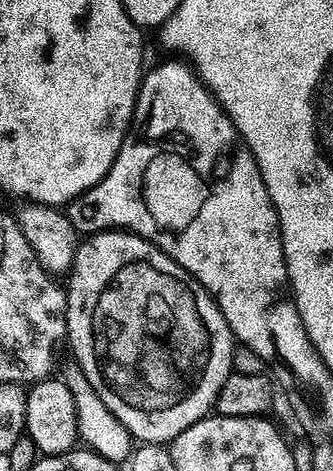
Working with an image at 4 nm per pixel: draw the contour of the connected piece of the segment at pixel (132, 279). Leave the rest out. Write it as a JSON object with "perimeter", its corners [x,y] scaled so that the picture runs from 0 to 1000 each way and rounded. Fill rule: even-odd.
{"perimeter":[[[297,490],[288,499],[246,505],[231,522],[219,565],[201,577],[201,624],[195,628],[195,701],[201,705],[201,730],[213,743],[216,760],[261,792],[261,809],[273,809],[273,826],[345,877],[351,892],[387,913],[402,934],[426,943],[465,941],[505,945],[517,941],[550,911],[586,902],[601,890],[619,887],[643,870],[658,826],[670,826],[670,809],[700,783],[700,739],[706,722],[700,703],[682,690],[670,665],[652,652],[652,643],[610,614],[610,605],[574,580],[550,573],[523,550],[502,546],[462,516],[444,516],[429,503],[393,499],[384,490]]]}

